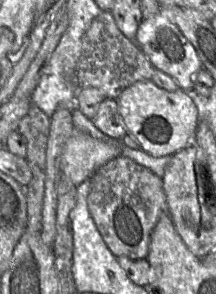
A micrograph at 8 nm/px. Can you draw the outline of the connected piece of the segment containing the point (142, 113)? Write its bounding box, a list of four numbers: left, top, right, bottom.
[116,80,199,157]

